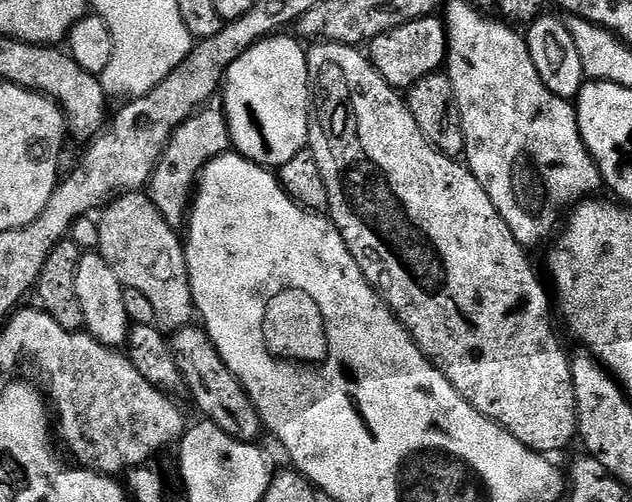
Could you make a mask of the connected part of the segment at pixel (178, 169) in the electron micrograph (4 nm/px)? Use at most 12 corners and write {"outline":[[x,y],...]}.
{"outline":[[203,106],[176,128],[148,193],[175,228],[202,169],[232,146],[225,109]]}

